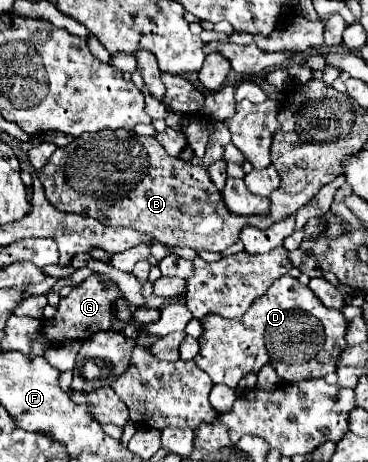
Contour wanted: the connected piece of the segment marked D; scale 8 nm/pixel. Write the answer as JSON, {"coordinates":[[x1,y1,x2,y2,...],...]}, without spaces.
{"coordinates":[[285,275,273,281,267,293,245,311,245,317,225,319,221,315,209,315,203,319,201,351,195,363,213,383,223,383,233,389,247,373,257,373,265,363,273,365,277,375,287,383,325,377,337,369,337,357,345,349,345,333,349,327,341,311,333,311,333,327,321,327,329,319,329,313,309,287]]}

